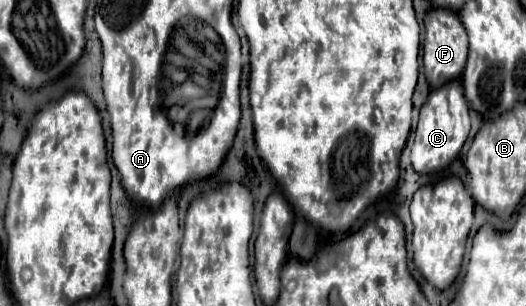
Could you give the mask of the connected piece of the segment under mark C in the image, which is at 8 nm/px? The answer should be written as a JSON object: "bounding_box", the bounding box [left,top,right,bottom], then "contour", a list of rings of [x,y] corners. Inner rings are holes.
{"bounding_box":[411,80,471,174],"contour":[[[453,80],[437,90],[433,90],[421,108],[417,132],[415,132],[415,144],[411,148],[411,164],[413,164],[415,172],[435,174],[435,172],[445,170],[459,156],[459,152],[469,136],[469,130],[471,130],[469,106],[465,102],[461,84],[457,80]]]}

